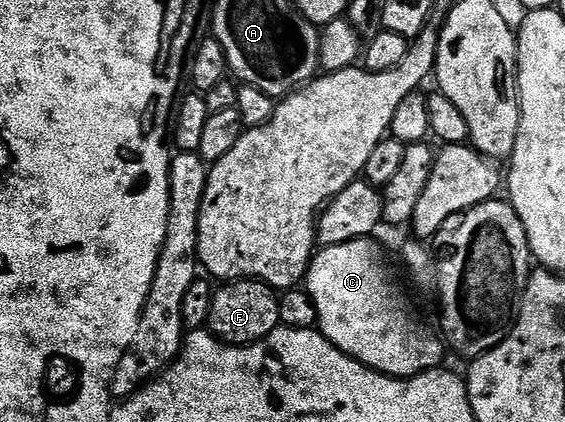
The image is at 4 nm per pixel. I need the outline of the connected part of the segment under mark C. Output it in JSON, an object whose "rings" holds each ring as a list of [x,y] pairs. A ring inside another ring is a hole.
{"rings":[[[374,238],[354,239],[341,245],[316,250],[311,266],[307,269],[305,290],[313,305],[317,305],[319,322],[317,330],[329,340],[341,353],[350,359],[364,363],[369,369],[390,375],[392,379],[411,379],[423,371],[433,371],[443,359],[445,343],[419,320],[417,312],[411,308],[401,284],[395,280],[391,267],[387,264],[387,255],[375,244]]]}

